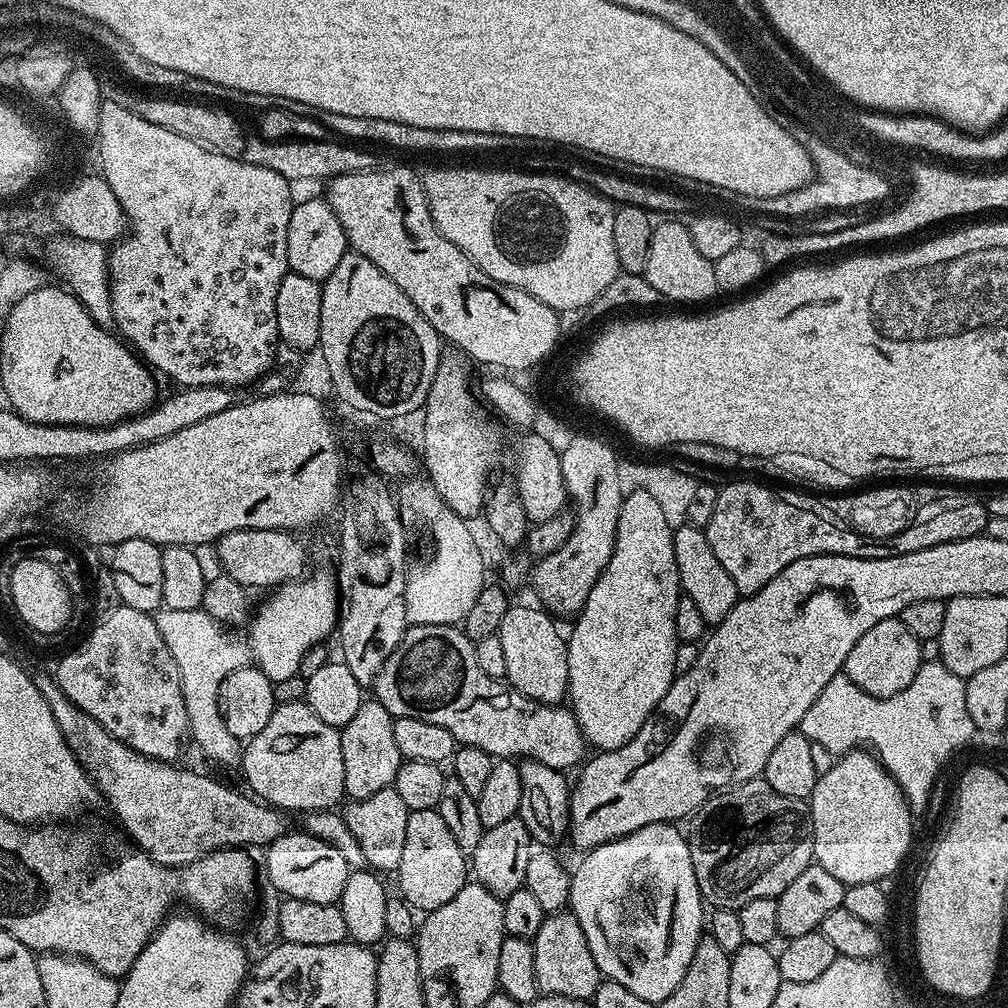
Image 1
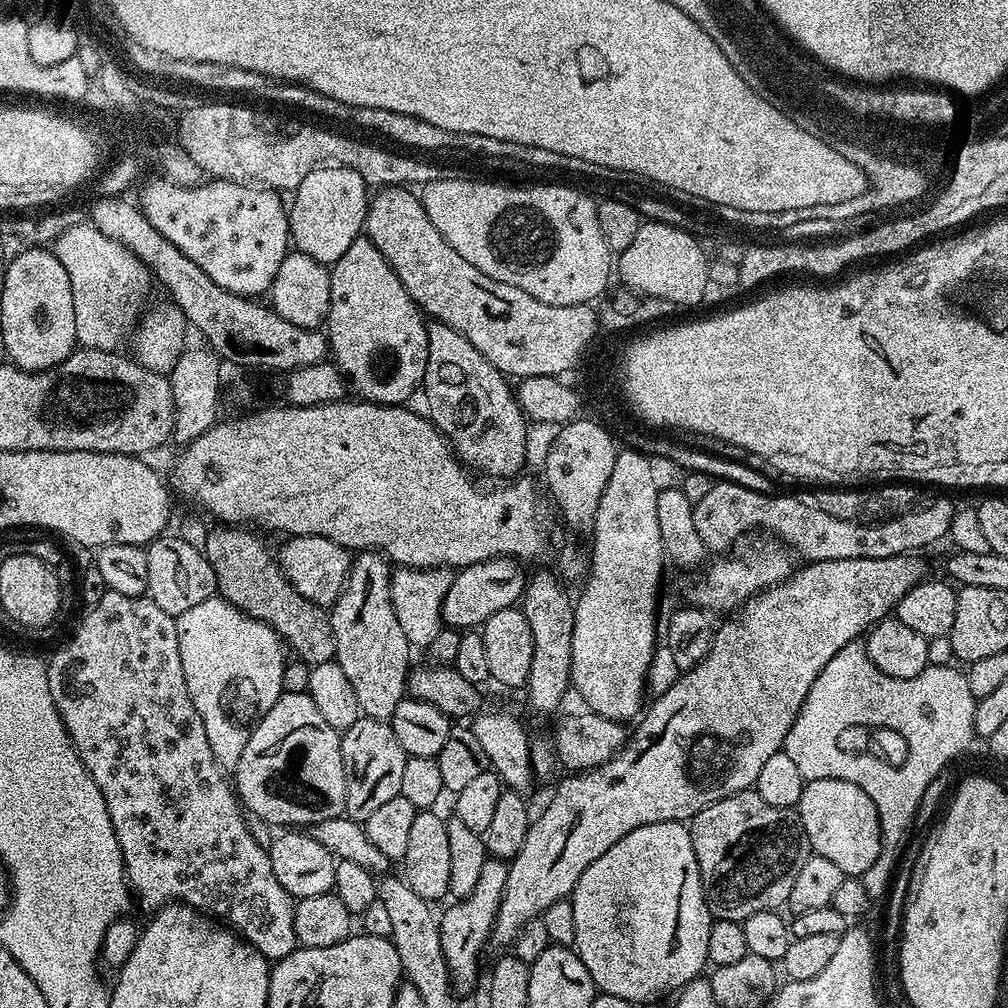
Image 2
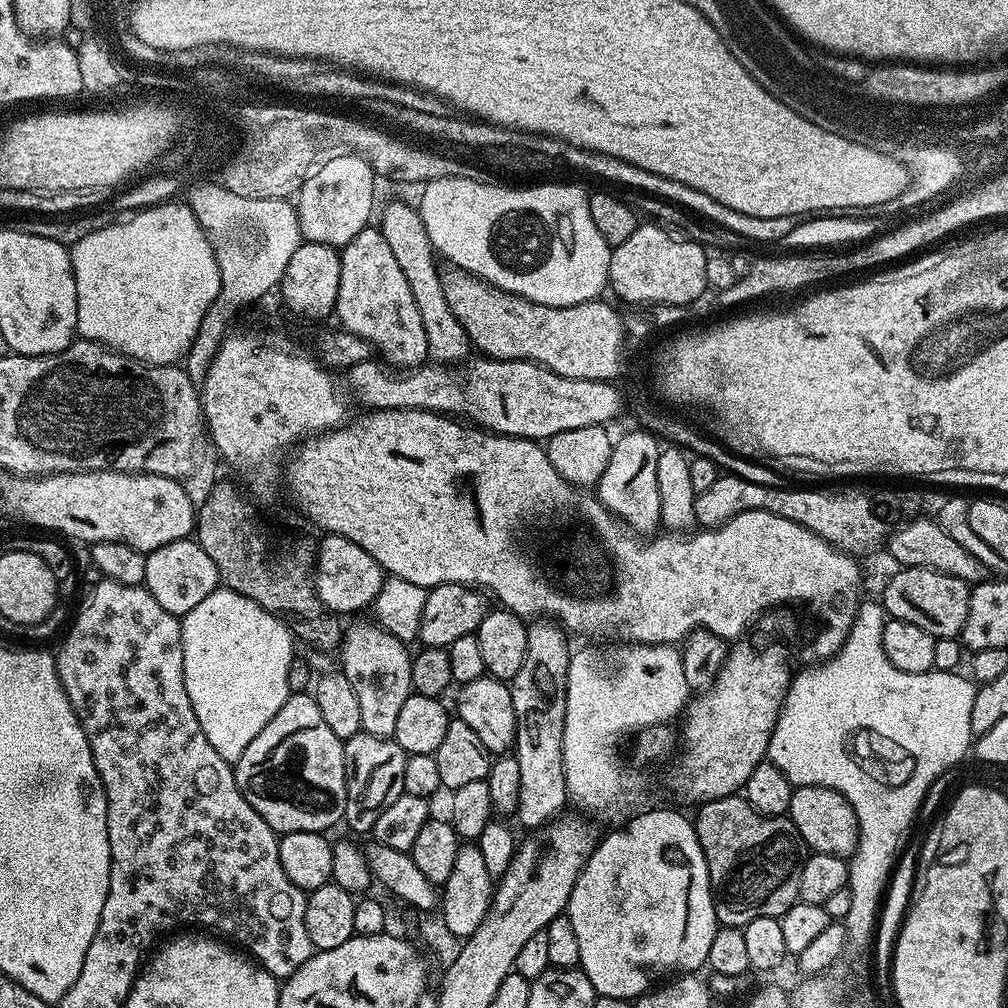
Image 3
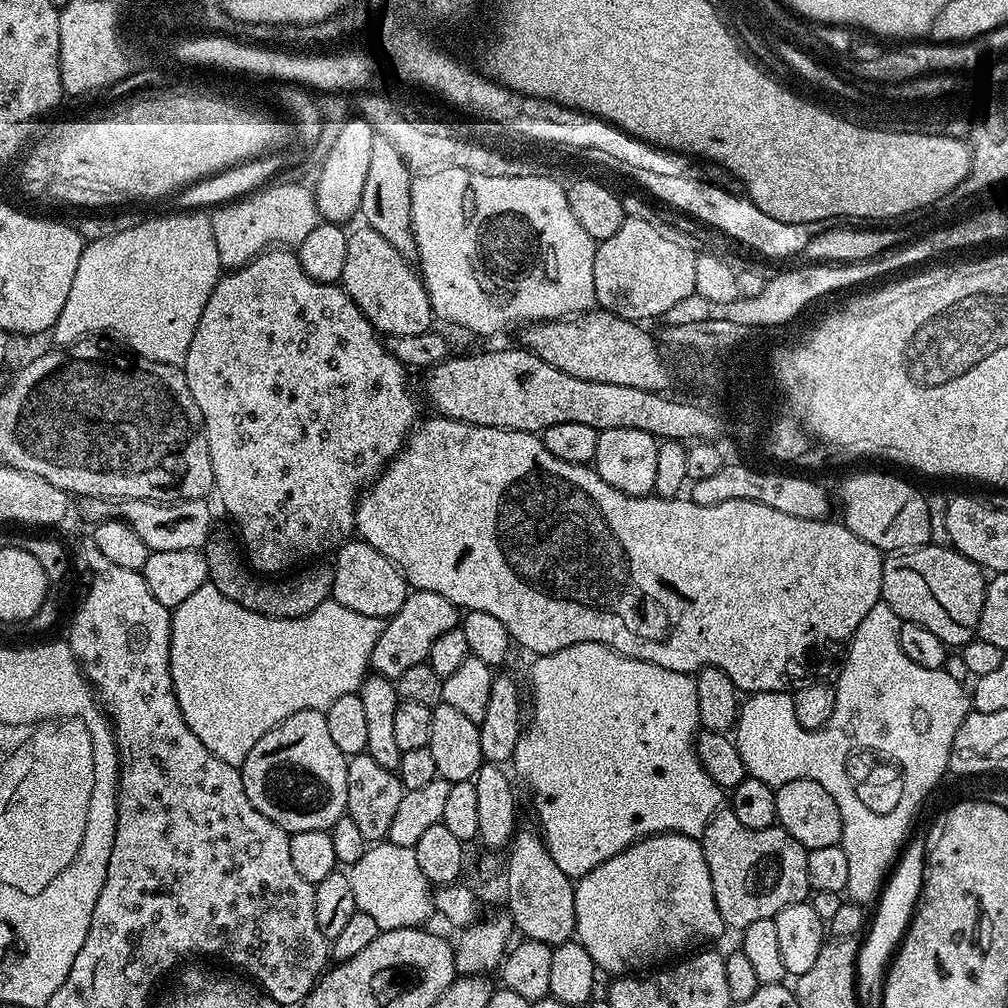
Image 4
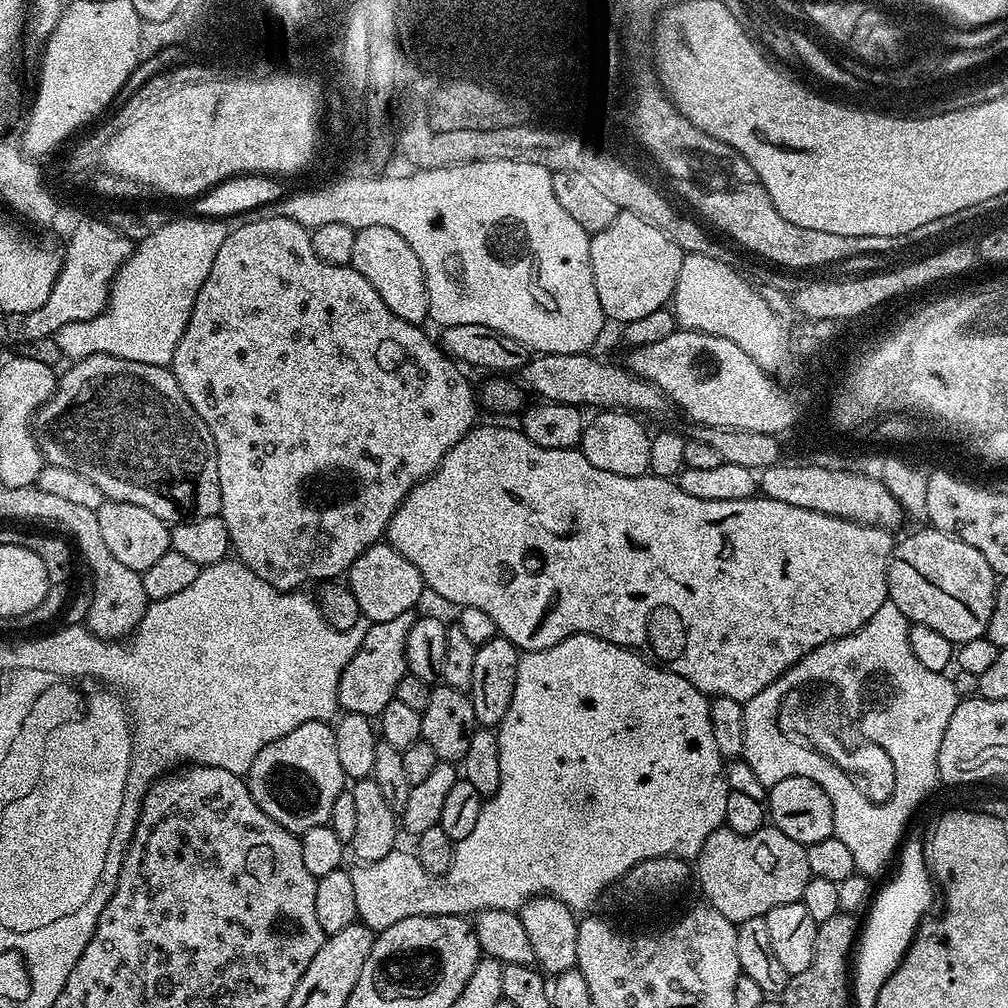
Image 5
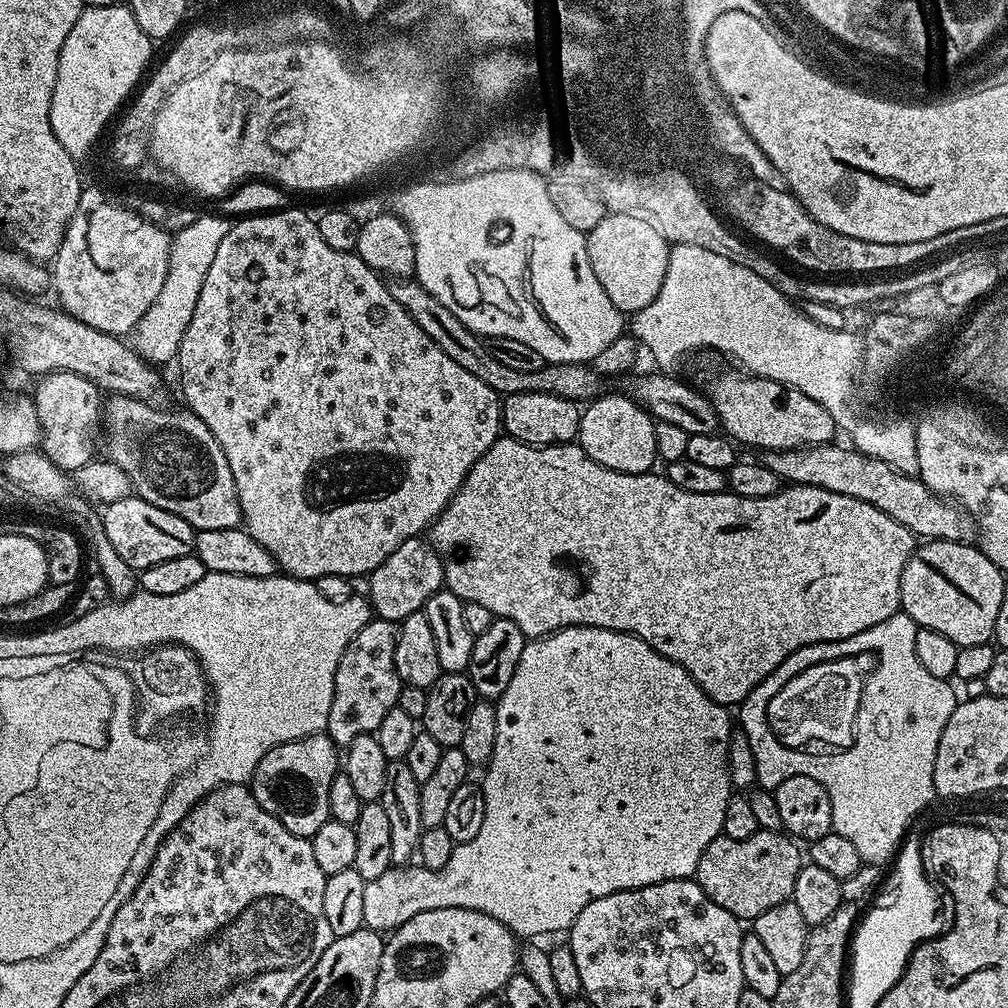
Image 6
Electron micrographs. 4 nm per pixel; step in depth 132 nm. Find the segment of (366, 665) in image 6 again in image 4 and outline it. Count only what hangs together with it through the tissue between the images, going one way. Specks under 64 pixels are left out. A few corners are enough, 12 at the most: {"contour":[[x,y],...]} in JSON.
{"contour":[[409,591],[388,617],[371,671],[396,681],[427,661],[462,612],[433,592]]}

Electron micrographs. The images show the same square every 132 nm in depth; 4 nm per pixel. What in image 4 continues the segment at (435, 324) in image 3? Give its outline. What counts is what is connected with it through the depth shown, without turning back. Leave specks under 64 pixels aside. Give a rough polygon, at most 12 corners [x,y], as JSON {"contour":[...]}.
{"contour":[[375,135],[359,213],[407,260],[417,257],[413,179]]}

